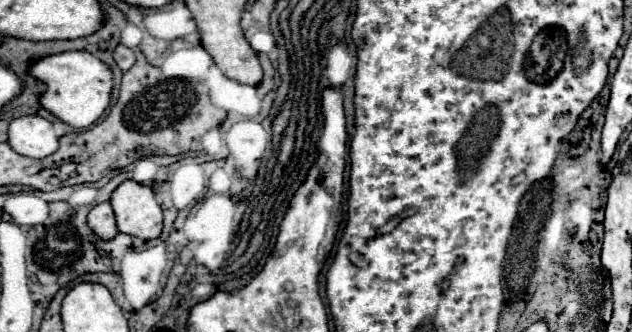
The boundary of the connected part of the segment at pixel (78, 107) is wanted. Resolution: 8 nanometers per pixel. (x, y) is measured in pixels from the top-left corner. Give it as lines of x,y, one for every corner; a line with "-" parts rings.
62,52
44,56
30,62
28,74
34,76
38,82
46,84
46,92
38,96
38,104
54,114
58,120
74,128
88,128
90,124
94,124
110,102
110,92
114,84
112,72
104,62
88,52

